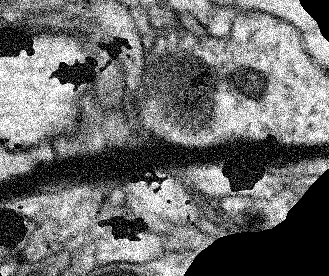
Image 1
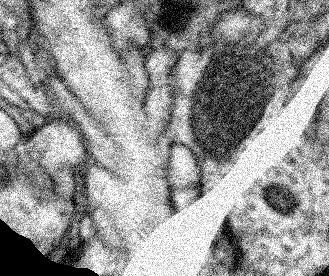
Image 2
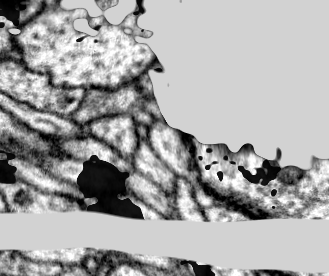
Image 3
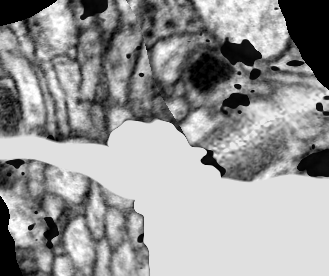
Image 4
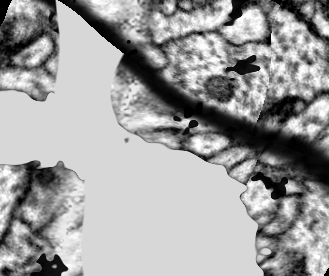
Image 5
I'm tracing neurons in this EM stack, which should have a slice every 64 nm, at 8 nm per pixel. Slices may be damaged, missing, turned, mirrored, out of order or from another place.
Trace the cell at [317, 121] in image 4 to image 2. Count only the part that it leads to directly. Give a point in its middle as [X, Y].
[281, 50]

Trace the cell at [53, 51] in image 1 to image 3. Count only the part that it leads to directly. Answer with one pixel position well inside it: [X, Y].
[103, 42]

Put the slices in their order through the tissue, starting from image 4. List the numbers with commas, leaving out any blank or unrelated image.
4, 2, 5, 1, 3

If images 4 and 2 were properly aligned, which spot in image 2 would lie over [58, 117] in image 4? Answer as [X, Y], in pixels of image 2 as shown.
[26, 116]

